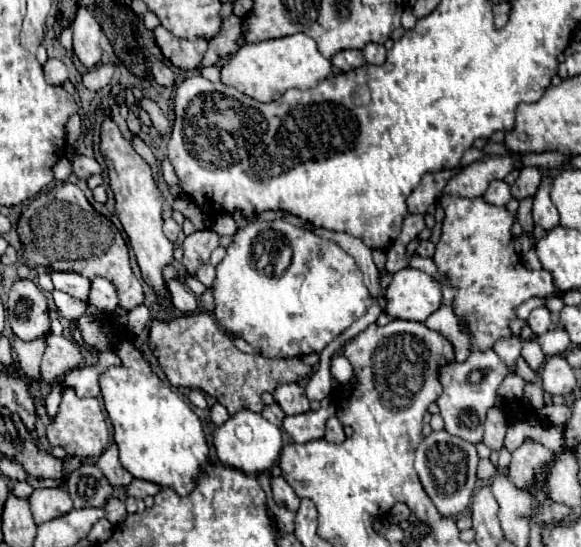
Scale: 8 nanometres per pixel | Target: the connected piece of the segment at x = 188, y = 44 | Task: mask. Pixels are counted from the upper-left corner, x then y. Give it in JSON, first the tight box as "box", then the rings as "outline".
{"box":[154,25,208,71],"outline":[[[162,25],[154,29],[154,39],[156,39],[156,45],[162,49],[164,57],[170,59],[170,63],[182,71],[198,69],[206,49],[208,49],[208,41],[204,41],[204,39],[196,39],[196,41],[178,39],[172,33],[168,33]]]}

